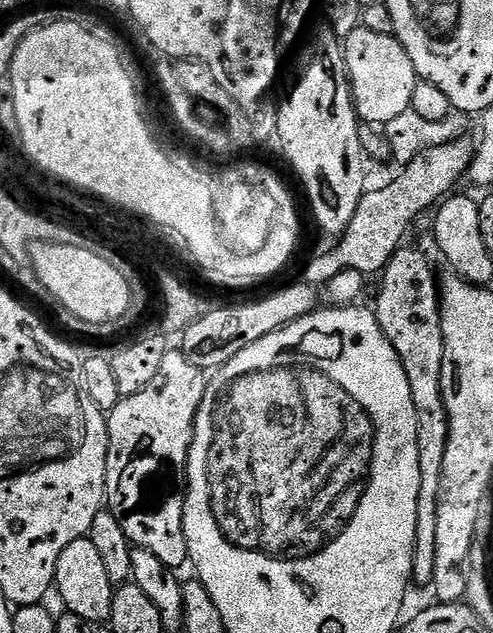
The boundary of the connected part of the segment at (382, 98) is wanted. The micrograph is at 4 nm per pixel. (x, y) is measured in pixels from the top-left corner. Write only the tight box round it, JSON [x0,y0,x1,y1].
[342,24,418,124]

